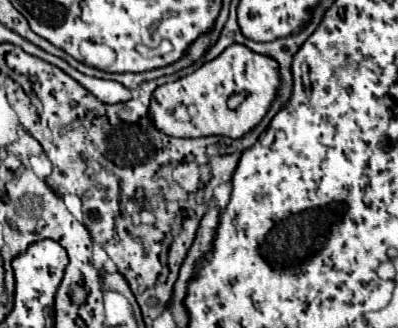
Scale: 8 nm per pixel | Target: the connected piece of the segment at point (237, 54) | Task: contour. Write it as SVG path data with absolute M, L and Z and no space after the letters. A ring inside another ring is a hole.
M231 44L193 74L159 86L153 92L153 100L149 104L149 118L153 120L153 126L167 136L201 138L209 134L221 134L229 138L241 138L261 122L267 106L275 98L277 88L279 66L275 60L255 54L243 44ZM211 92L221 92L221 96L213 98Z

